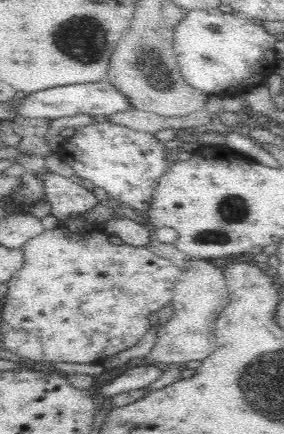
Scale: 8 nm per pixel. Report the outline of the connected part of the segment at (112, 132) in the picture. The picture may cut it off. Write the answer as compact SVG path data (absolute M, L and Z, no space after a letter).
M106 120L80 126L67 133L57 153L74 169L74 175L90 180L95 187L104 189L110 198L143 213L150 208L158 179L172 166L166 158L170 150L165 150L164 143L150 132Z

